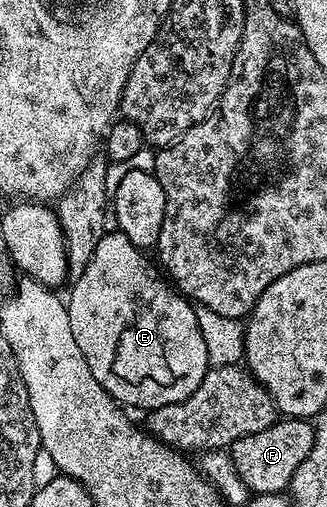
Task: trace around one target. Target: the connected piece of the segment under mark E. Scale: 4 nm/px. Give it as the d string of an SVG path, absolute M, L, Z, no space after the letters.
M118 232L104 233L89 264L81 276L74 279L75 287L66 304L73 340L77 340L77 348L81 348L81 356L85 356L85 364L89 364L89 372L93 372L97 384L124 407L136 406L142 412L150 412L191 396L207 375L209 363L195 306L164 277L160 267L143 254L146 253L131 243L129 236Z

